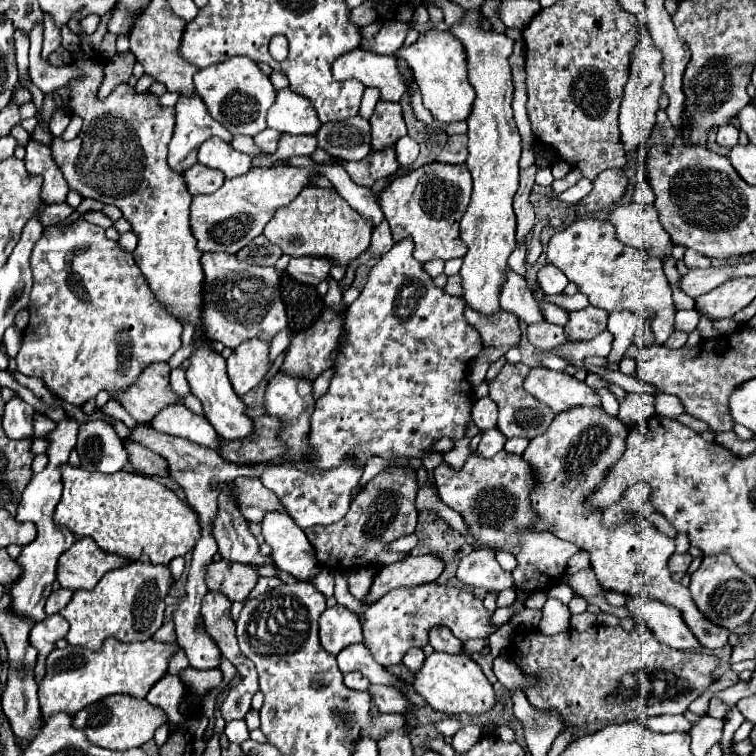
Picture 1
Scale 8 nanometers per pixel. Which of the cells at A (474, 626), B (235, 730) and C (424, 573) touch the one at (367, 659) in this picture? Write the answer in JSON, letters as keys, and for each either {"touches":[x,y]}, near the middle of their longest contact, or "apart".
{"A":{"touches":[373,656]},"B":"apart","C":"apart"}

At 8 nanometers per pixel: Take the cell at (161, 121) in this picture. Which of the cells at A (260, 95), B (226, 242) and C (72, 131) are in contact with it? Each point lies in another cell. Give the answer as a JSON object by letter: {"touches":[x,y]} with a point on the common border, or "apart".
{"A":"apart","B":{"touches":[190,227]},"C":{"touches":[82,124]}}

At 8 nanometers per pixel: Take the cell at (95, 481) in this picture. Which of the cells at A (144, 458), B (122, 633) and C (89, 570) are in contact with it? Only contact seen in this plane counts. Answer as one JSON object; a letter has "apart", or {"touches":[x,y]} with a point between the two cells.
{"A":{"touches":[143,474]},"B":{"touches":[150,562]},"C":{"touches":[105,550]}}

